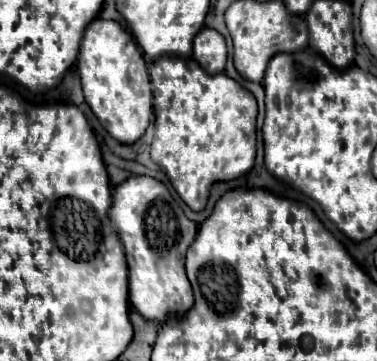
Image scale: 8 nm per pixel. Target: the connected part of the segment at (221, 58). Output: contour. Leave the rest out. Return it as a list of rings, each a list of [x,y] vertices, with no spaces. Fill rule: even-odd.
[[[204,27],[194,39],[194,59],[208,73],[222,73],[226,65],[226,41],[210,27]]]

